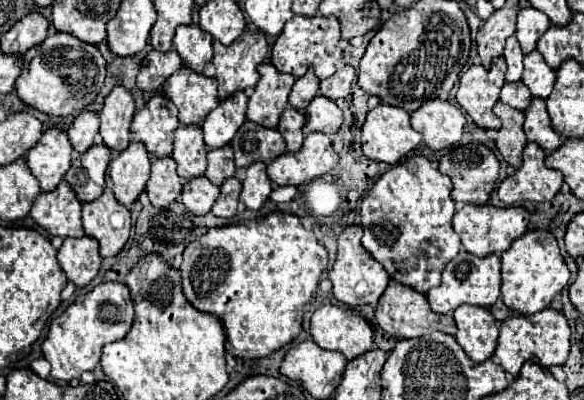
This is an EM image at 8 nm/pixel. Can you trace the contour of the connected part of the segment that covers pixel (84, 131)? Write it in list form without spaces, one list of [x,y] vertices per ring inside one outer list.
[[[82,112],[78,118],[74,118],[68,130],[68,138],[78,154],[84,154],[98,142],[98,126],[100,126],[98,116],[92,112]]]

